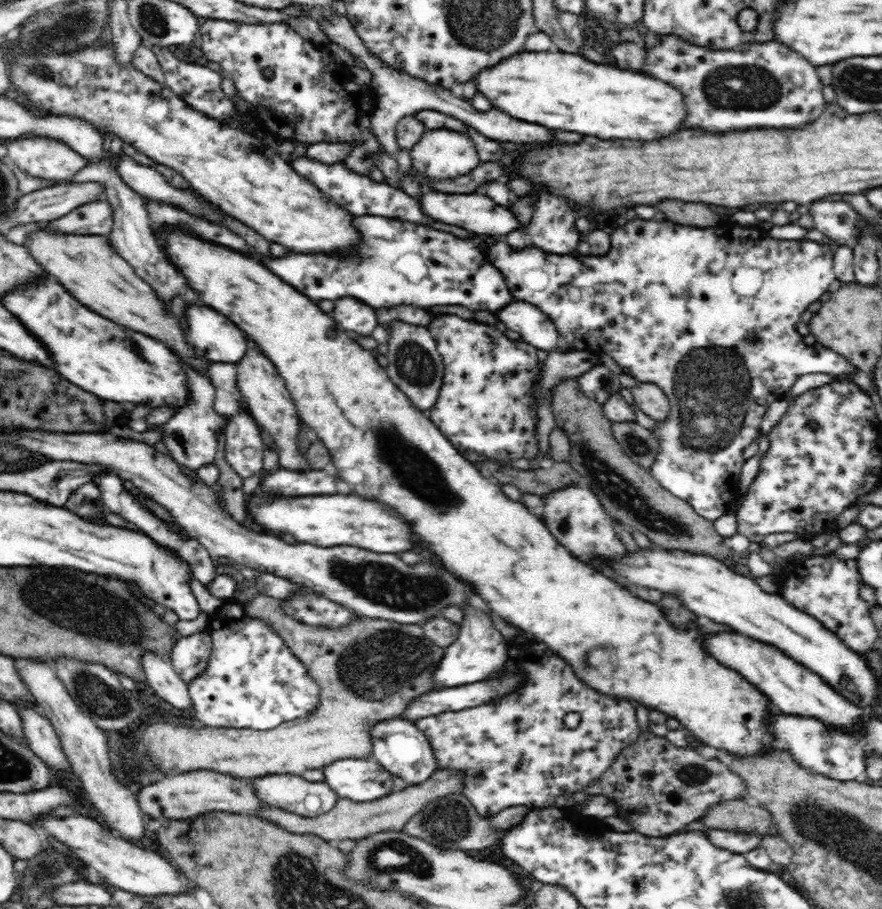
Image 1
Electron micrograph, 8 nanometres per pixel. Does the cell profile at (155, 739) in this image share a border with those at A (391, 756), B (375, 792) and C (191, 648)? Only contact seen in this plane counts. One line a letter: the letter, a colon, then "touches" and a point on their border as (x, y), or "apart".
A: touches (374, 725)
B: touches (343, 759)
C: apart

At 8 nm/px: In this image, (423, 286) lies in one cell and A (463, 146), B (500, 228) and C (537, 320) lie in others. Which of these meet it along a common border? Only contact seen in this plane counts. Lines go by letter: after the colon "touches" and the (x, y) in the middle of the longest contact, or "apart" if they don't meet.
A: apart
B: touches (485, 235)
C: touches (504, 307)

